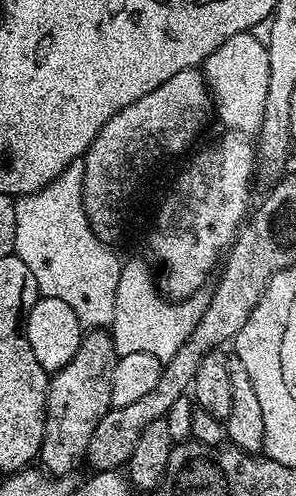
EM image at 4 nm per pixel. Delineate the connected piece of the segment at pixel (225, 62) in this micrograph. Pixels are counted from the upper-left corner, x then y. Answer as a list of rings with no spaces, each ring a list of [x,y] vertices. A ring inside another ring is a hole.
[[[253,32],[232,35],[220,43],[204,62],[206,88],[210,90],[212,109],[237,134],[257,134],[264,119],[264,105],[268,92],[269,59],[267,42],[256,39]]]

